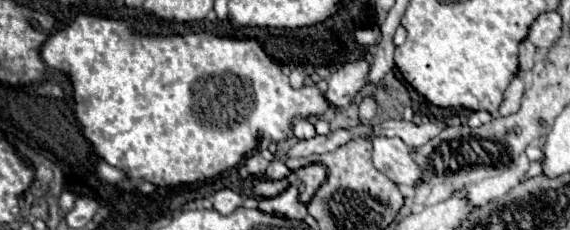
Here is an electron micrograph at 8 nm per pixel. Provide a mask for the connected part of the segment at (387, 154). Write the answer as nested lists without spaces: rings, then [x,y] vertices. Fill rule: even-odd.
[[[374,137],[374,167],[398,185],[418,187],[424,177],[414,161],[414,151],[398,137]]]

